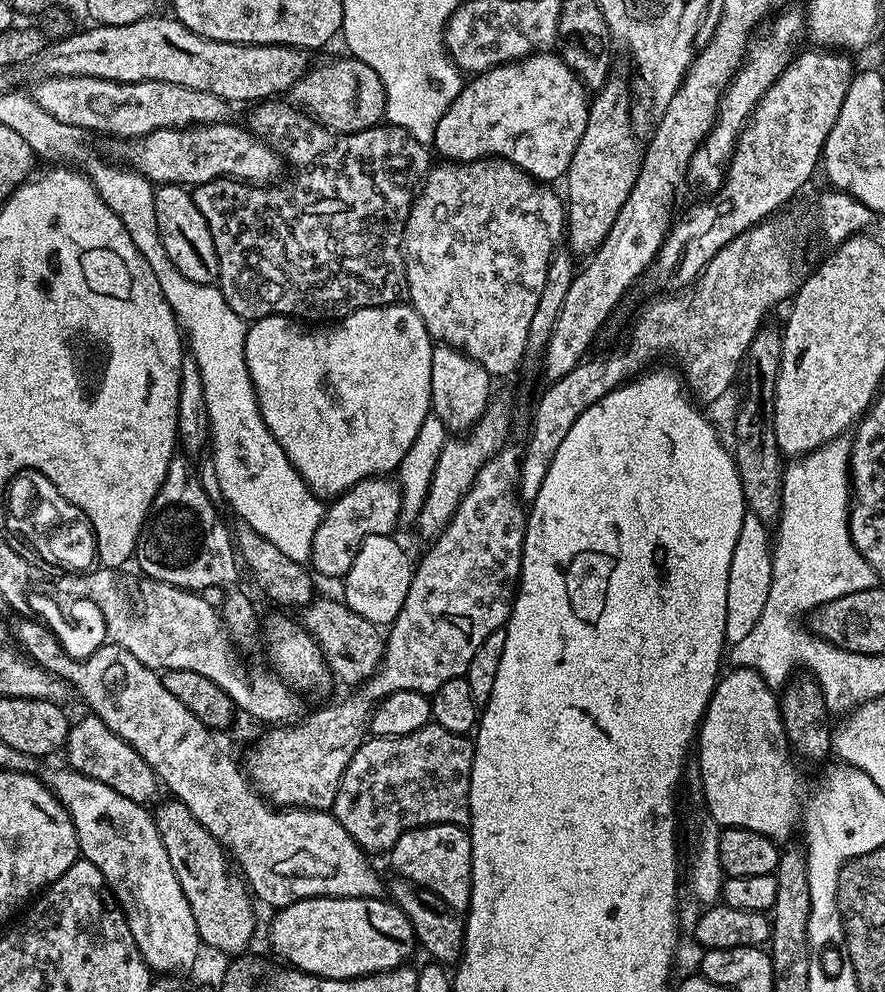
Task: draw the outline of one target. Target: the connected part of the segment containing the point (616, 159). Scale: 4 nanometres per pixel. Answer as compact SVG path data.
M609 78L604 87L591 97L586 130L568 167L566 244L580 258L591 256L603 244L630 190L634 190L634 182L640 173L642 144L636 141L636 136L632 133L632 116L628 113L628 102L630 106L629 85L627 88L622 81Z

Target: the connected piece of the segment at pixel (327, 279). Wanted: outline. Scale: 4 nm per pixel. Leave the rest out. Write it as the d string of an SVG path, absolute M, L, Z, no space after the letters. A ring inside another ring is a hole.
M273 98L257 103L251 127L261 140L271 144L287 163L289 160L296 167L296 177L292 184L261 186L225 178L198 184L191 189L194 206L202 210L202 218L206 218L210 226L210 238L214 238L214 250L218 254L220 267L218 287L230 310L234 310L234 314L238 314L246 322L261 320L267 316L297 316L308 322L335 322L360 308L381 308L384 304L403 301L408 291L404 265L404 224L408 220L408 210L412 207L414 190L419 189L430 171L429 149L419 144L406 130L387 122L361 132L331 132L323 124L317 124L297 105L291 102L283 104L282 101L283 99ZM308 196L312 196L312 200L328 202L334 208L328 222L332 228L330 240L336 242L328 244L328 248L324 246L324 252L318 252L320 258L312 258L318 262L310 264L320 266L310 266L310 270L282 270L286 252L274 254L272 244L266 244L266 248L262 250L262 242L256 242L256 218L262 216L262 212L278 214L282 216L284 224L290 216L294 216L294 222L290 222L294 224L290 232L290 246L284 246L280 250L300 250L296 258L300 260L300 254L308 256L310 252L302 250L308 250L308 246L302 246L302 226L308 228L308 224L302 224L302 204L298 204L296 200L304 200Z

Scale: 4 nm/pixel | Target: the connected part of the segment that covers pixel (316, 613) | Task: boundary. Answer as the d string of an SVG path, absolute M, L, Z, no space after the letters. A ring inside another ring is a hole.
M316 598L313 599L305 609L303 609L303 627L315 639L317 645L323 652L324 661L333 677L347 686L355 686L363 680L368 680L379 668L384 659L385 635L383 631L366 618L350 610L348 604L336 598Z

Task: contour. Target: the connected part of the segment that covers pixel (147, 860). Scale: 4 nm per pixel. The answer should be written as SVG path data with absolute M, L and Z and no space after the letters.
M61 766L52 777L47 777L46 783L74 822L80 856L94 862L94 866L102 870L108 887L116 897L116 903L120 905L128 920L130 934L134 934L134 942L149 969L156 974L188 970L201 946L198 926L194 926L194 913L190 910L190 902L186 902L182 886L178 886L174 866L170 866L170 857L166 855L166 846L162 846L153 813L147 812L149 809L143 804L130 798L122 798L118 790L110 790L110 786L94 782L94 778L86 778L67 766Z

